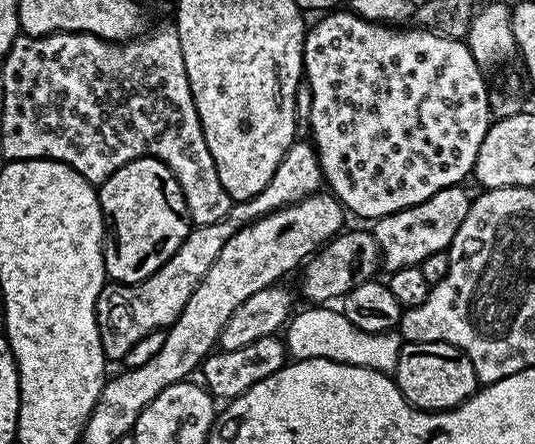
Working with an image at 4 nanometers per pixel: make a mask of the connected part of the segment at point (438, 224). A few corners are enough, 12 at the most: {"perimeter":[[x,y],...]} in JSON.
{"perimeter":[[461,184],[376,219],[392,272],[448,251],[467,220]]}

